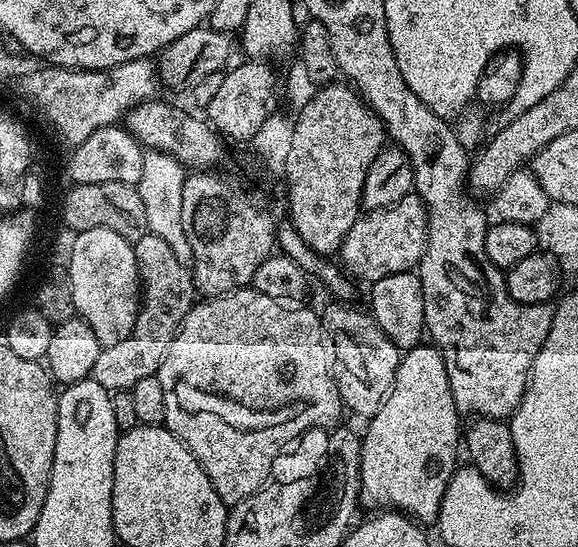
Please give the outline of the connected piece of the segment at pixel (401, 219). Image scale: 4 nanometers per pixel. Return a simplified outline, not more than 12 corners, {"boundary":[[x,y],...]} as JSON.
{"boundary":[[419,193],[365,212],[343,264],[365,283],[415,270],[428,245]]}

